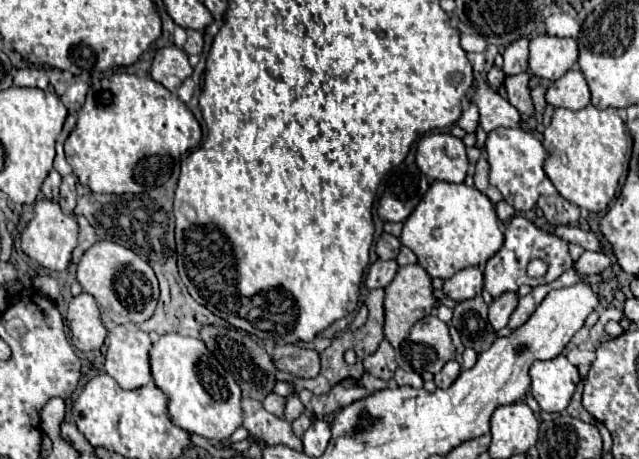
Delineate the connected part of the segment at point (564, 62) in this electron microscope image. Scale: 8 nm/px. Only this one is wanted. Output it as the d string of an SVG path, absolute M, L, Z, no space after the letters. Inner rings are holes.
M538 36L530 40L528 68L542 80L556 82L578 62L578 44L574 38Z

